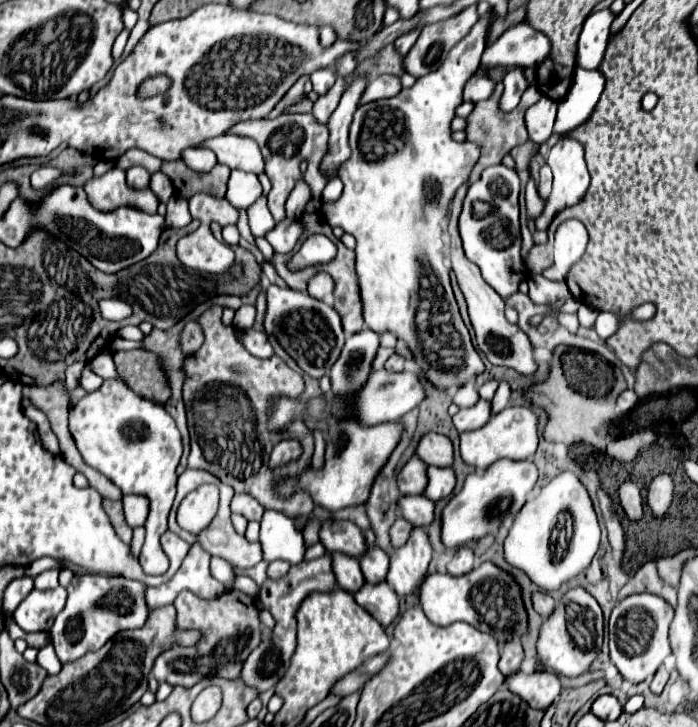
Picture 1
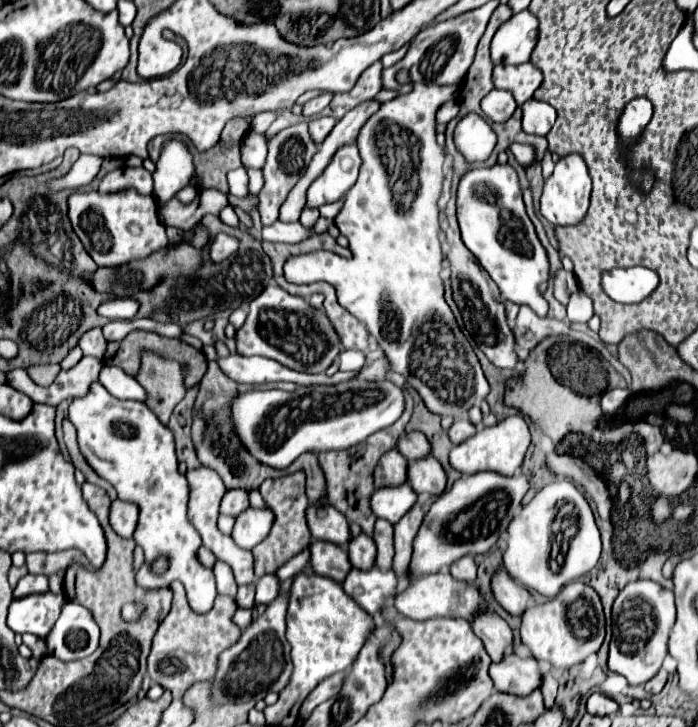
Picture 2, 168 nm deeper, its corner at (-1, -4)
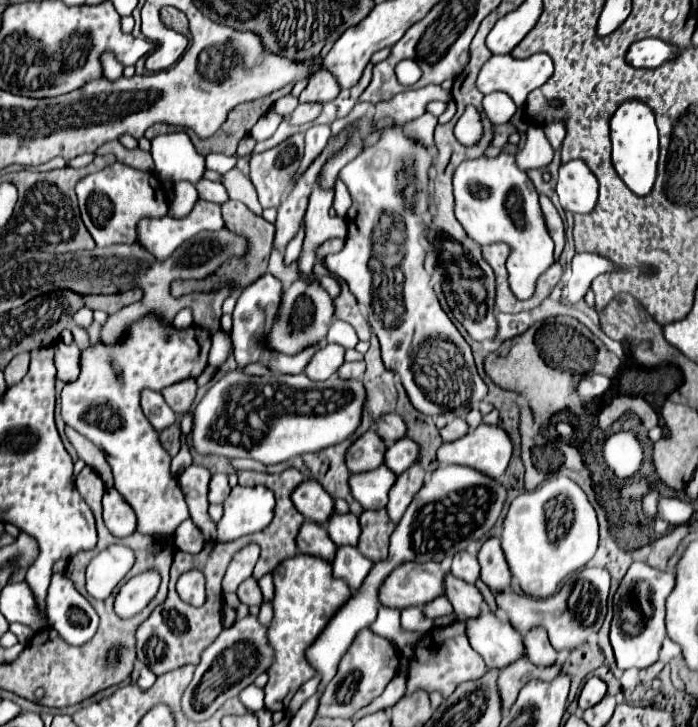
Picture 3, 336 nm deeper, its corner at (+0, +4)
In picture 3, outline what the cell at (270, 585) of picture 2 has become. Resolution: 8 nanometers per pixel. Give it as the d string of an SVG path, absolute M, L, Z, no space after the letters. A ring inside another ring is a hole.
M247 578L239 588L237 588L237 596L243 604L247 606L259 606L261 604L261 590L257 586L255 578Z

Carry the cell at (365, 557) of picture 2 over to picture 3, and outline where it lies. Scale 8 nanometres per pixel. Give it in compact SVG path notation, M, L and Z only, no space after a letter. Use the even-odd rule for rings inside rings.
M333 512L333 516L329 516L325 528L327 528L329 538L337 546L341 546L341 544L355 546L357 540L359 540L359 534L361 534L361 528L357 524L357 516L351 514L351 512L347 512L347 514Z

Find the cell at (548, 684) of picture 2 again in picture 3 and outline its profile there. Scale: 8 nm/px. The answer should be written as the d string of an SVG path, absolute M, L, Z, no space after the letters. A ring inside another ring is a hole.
M531 628L527 632L527 636L523 638L523 644L525 644L527 658L533 664L537 664L537 666L549 666L549 664L557 662L557 652L549 644L545 628Z

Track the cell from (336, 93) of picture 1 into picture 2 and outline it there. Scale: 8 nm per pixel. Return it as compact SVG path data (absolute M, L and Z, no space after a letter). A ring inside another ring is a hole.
M320 116L320 118L312 118L310 120L310 136L312 136L312 140L316 142L316 144L320 144L328 134L330 134L330 130L334 128L334 124L336 124L336 118L332 118L332 116Z

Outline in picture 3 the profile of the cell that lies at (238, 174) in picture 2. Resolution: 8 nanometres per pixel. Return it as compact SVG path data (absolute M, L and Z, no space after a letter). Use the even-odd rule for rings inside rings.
M207 154L205 156L205 168L215 170L219 174L229 172L237 164L235 156L225 156L225 154Z

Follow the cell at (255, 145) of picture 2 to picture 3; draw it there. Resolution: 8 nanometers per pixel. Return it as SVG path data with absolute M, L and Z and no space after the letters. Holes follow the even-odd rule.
M267 112L265 116L261 116L261 120L257 120L257 124L251 130L251 136L255 136L259 142L267 140L269 136L273 136L273 132L277 130L277 126L283 122L283 116L277 112Z

